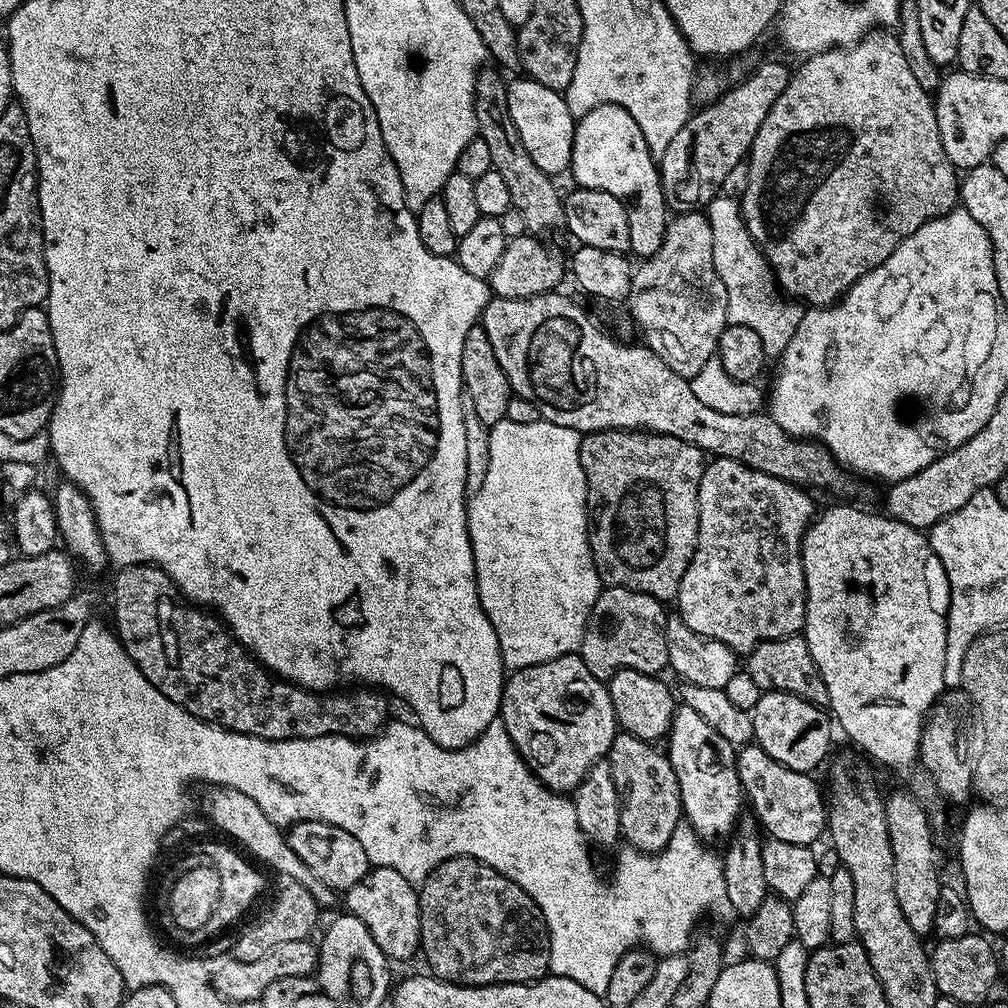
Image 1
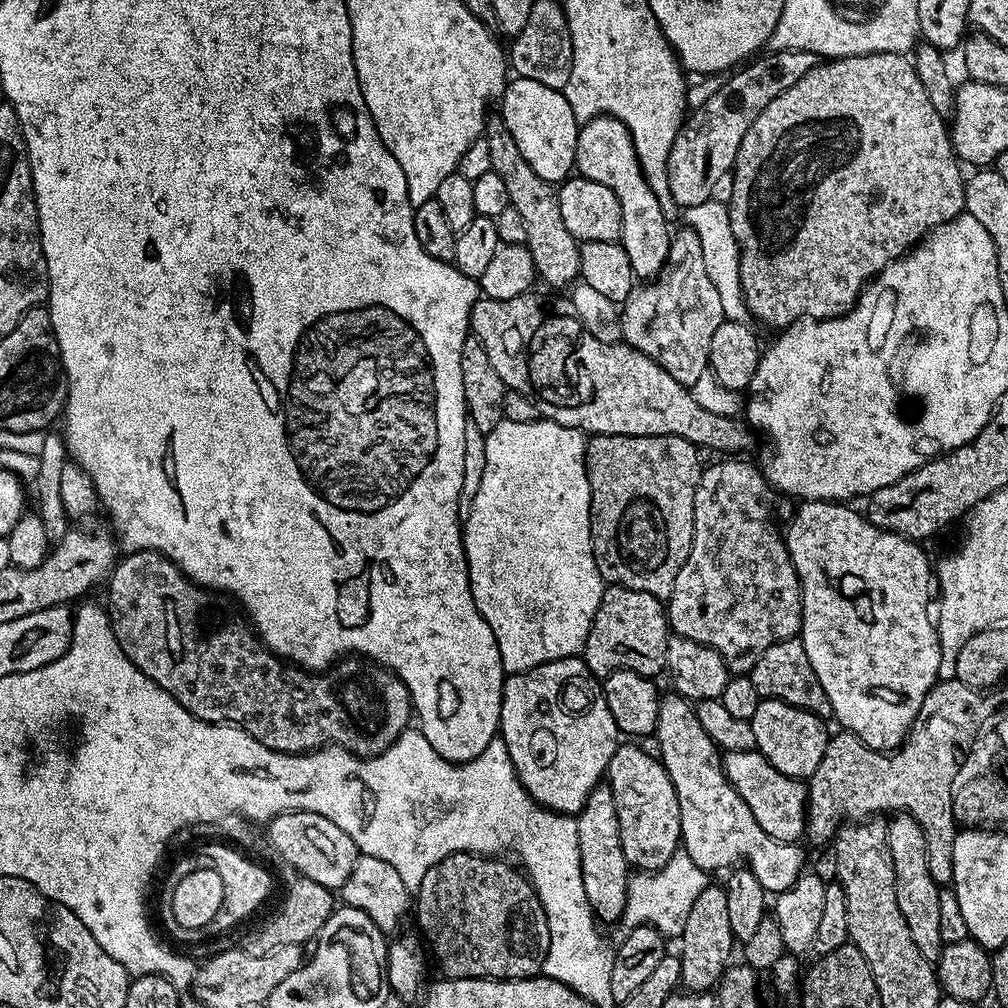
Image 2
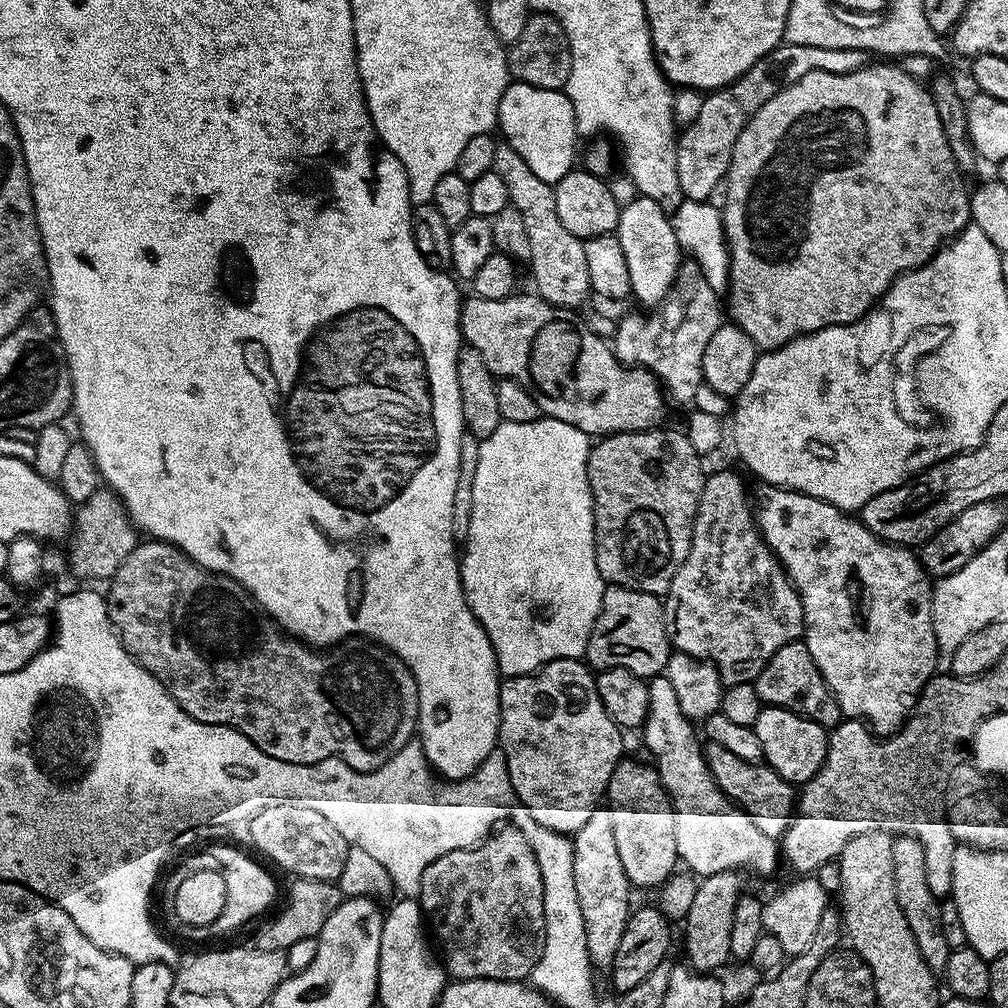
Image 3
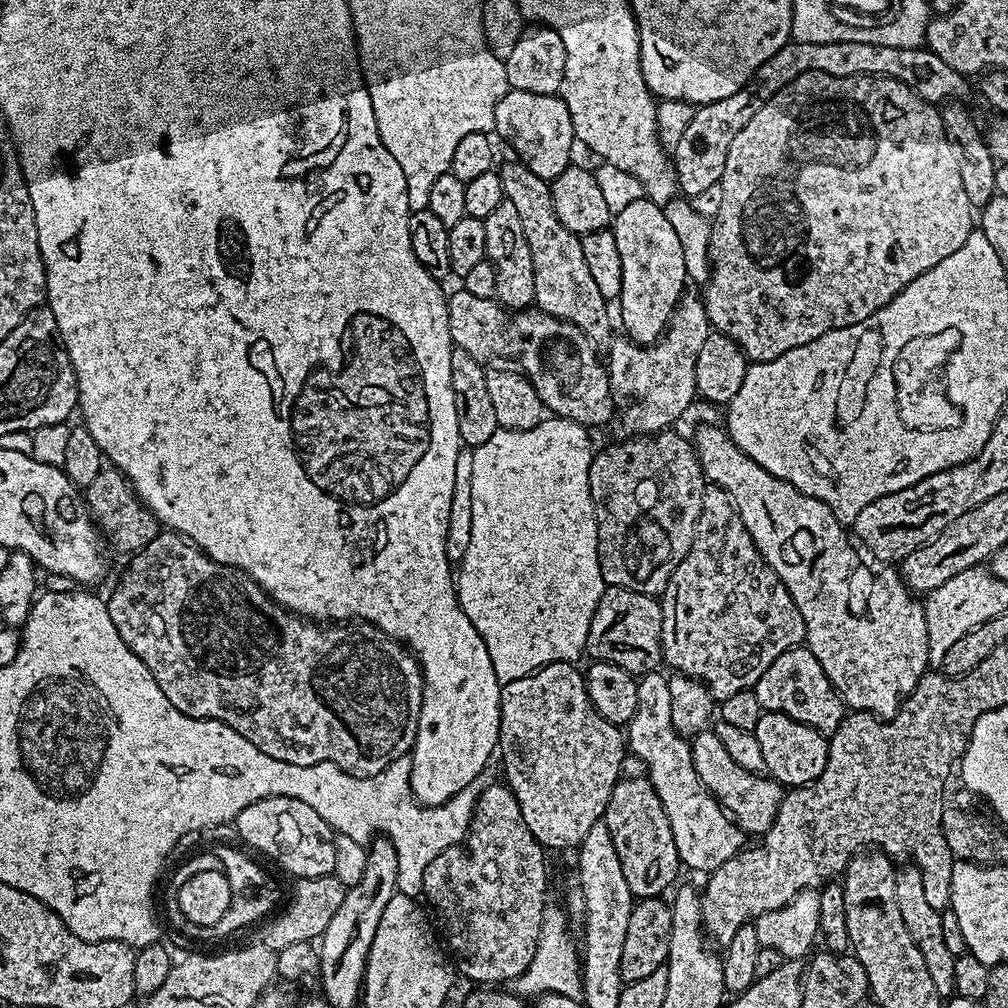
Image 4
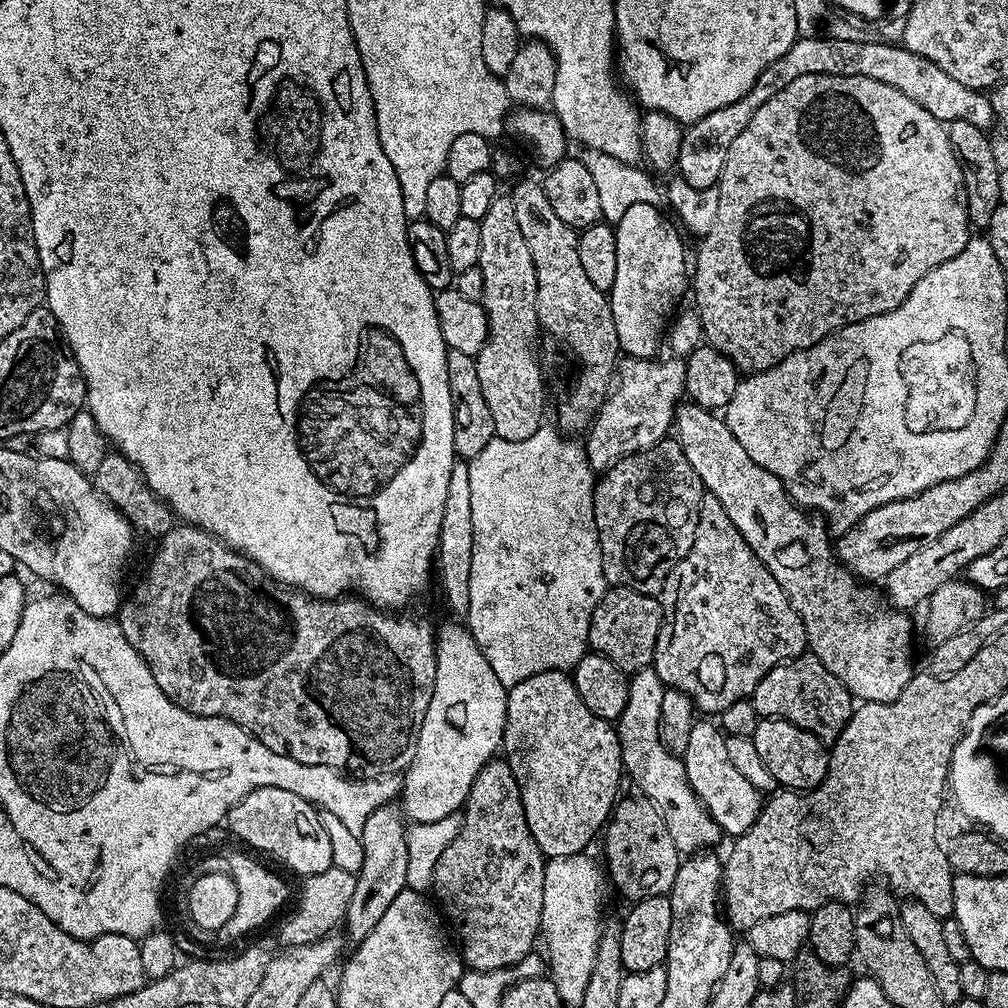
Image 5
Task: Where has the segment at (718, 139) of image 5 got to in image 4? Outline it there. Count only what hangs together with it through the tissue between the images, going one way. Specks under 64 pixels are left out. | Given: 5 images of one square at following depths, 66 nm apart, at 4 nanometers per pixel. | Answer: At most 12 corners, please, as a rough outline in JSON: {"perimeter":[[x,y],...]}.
{"perimeter":[[789,42],[699,105],[674,151],[680,192],[719,184],[734,138],[807,72],[888,76],[928,104],[969,81],[926,46]]}

